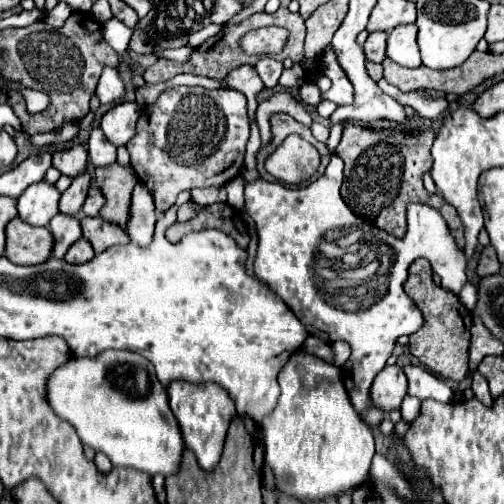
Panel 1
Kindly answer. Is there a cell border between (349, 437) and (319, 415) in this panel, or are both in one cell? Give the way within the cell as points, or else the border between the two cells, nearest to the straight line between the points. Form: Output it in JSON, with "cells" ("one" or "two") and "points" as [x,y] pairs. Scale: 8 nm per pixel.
{"cells":"one","points":[[342,415]]}

